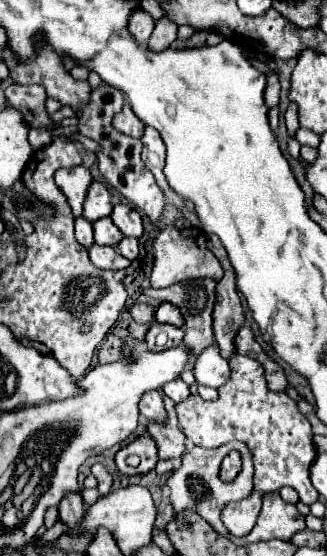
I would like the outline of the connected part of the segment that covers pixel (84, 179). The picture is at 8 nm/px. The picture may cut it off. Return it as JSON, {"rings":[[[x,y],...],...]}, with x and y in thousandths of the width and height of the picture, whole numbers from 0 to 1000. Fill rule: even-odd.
{"rings":[[[232,297],[220,304],[183,304],[165,315],[177,340],[202,351],[208,369],[220,372],[226,390],[245,390],[257,351],[269,347],[269,336],[281,329],[275,308],[257,297]]]}

